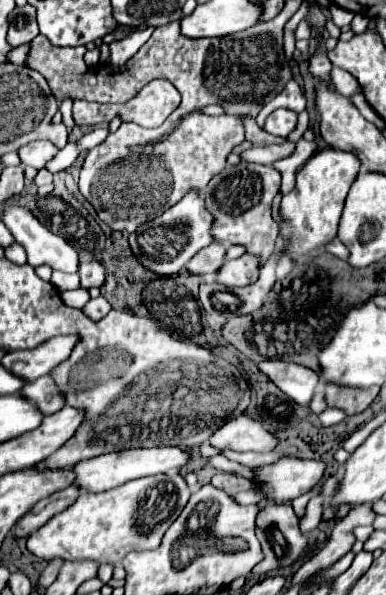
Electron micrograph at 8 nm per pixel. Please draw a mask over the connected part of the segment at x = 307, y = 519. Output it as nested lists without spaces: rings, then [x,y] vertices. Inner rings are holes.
[[[321,496],[310,499],[307,504],[304,517],[299,520],[299,528],[303,534],[314,530],[321,521],[323,509],[326,502]]]

